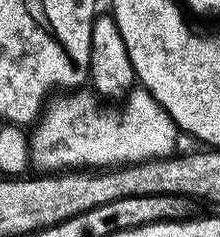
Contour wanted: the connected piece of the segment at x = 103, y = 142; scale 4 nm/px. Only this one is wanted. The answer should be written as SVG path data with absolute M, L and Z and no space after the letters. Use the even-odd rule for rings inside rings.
M135 87L125 97L126 106L119 116L109 116L108 113L101 112L98 109L99 101L87 92L76 90L71 94L59 95L59 100L55 99L45 109L33 127L30 136L30 159L37 167L38 164L42 167L39 169L97 170L175 155L177 148L174 147L180 139L179 130L163 110L162 101L152 98L152 94L145 88Z

